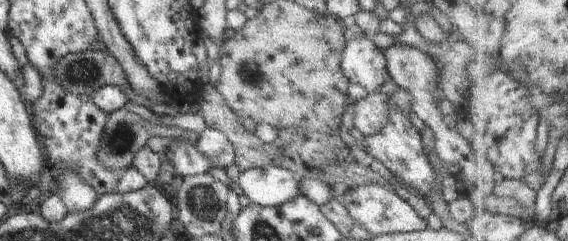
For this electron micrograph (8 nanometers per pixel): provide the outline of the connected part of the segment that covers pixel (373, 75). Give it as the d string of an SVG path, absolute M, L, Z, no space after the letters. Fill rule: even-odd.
M370 35L345 42L341 68L351 83L362 86L368 94L379 93L389 78L384 50L375 46Z

